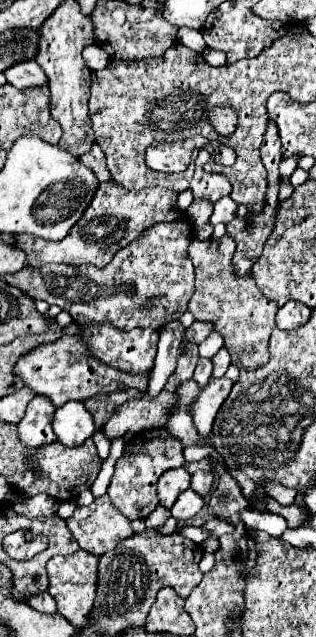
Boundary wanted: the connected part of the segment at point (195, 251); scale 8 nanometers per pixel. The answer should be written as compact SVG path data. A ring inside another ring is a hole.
M223 236L219 240L191 240L189 256L196 273L195 292L188 303L188 311L196 321L209 321L215 324L215 330L223 336L225 346L231 354L231 362L235 366L255 368L267 362L267 342L275 328L277 304L267 300L259 288L255 286L253 274L245 274L239 278L235 268L231 266L231 258L235 252L235 240L231 236Z

